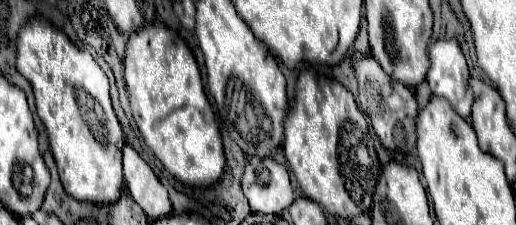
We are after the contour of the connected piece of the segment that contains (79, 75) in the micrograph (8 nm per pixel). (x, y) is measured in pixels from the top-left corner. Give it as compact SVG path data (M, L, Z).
M34 16L18 32L16 68L32 84L34 98L36 98L36 110L38 110L40 120L46 126L50 148L52 148L64 190L72 198L82 200L82 202L96 202L96 204L116 202L124 188L124 178L122 178L124 134L110 104L108 78L98 66L98 62L90 54L84 54L80 48L76 48L72 40L62 30L52 26L46 18Z

